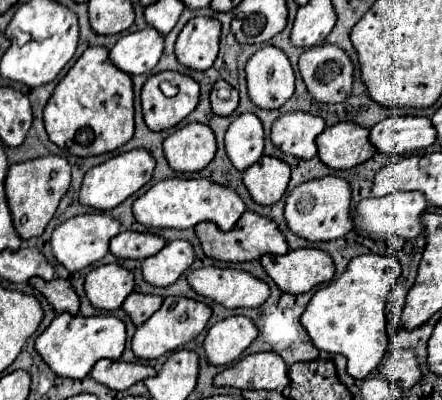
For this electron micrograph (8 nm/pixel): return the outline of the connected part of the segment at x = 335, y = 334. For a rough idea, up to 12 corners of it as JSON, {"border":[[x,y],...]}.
{"border":[[357,256],[301,316],[353,378],[387,354],[385,304],[401,266]]}

